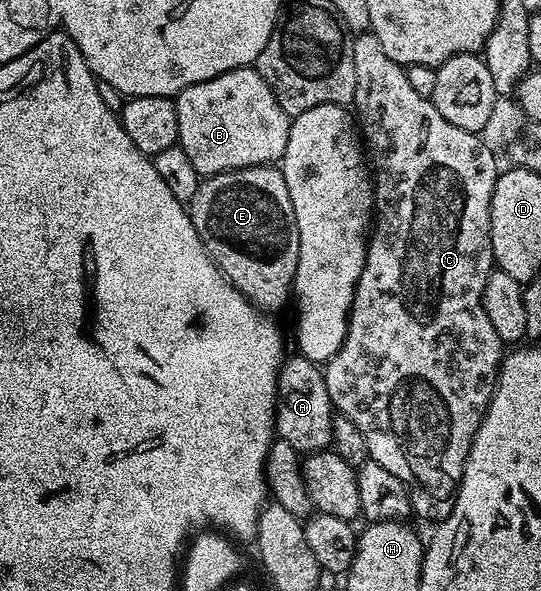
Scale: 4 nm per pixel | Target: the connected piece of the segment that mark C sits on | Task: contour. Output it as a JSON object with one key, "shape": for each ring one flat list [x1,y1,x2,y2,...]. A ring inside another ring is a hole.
{"shape":[[362,32,353,36,353,57,355,58,355,94,352,107,355,109,355,120,359,125,368,159,375,169,373,186,375,223,371,228,363,274,359,274,355,298,349,311,349,325,347,334,343,338,343,346,339,346,337,353,327,361,323,368,327,394,331,394,334,409,340,415,351,418,351,422,355,422,356,428,363,433,363,438,367,441,369,459,379,462,379,466,384,466,386,470,391,470,391,474,395,474,395,478,403,482,403,486,409,492,412,515,414,517,417,515,421,520,440,522,446,520,453,509,453,499,457,497,457,488,461,484,465,459,493,397,503,359,503,345,499,334,495,334,495,326,491,326,491,318,487,318,487,310,483,310,481,305,487,278,495,271,489,227,491,226,491,194,495,190,499,167,497,168,497,160,493,157,492,150,480,140,482,137,478,133,468,132,459,126,451,126,451,122,447,122,447,118,443,118,443,114,435,110,430,97,418,94,411,87,405,68,391,62,391,57,384,52,383,45,379,42,379,38,375,38,373,32]]}

